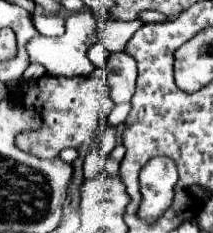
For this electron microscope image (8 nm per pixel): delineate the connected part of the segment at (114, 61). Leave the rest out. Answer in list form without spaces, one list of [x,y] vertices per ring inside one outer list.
[[[114,53],[108,59],[106,71],[108,71],[108,87],[110,87],[110,97],[112,91],[114,95],[122,95],[120,99],[112,99],[116,105],[120,103],[130,103],[134,95],[134,83],[136,83],[136,63],[126,59],[126,53]]]

